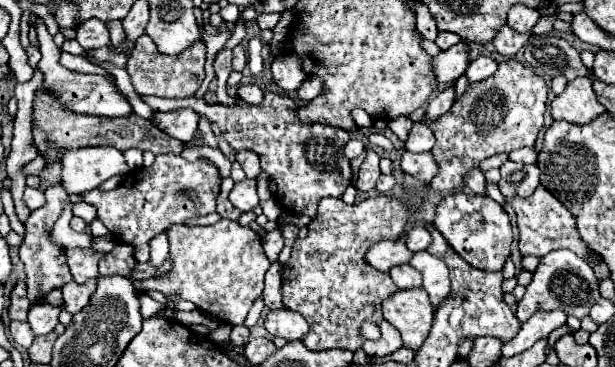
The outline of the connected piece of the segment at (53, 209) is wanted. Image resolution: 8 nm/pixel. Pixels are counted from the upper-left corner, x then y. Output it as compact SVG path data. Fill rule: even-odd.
M62 182L54 184L54 186L48 186L44 190L44 198L46 198L46 204L38 210L34 210L28 220L26 220L26 236L24 236L24 242L20 244L20 260L24 262L24 268L26 268L26 286L28 286L28 298L32 300L32 304L40 302L42 296L46 292L50 292L52 288L62 288L64 284L68 284L72 280L72 274L70 274L70 268L66 264L66 258L64 258L64 250L50 244L48 242L48 232L52 228L52 224L60 218L62 214L62 208L66 204L72 204L70 202L70 194L64 190Z

